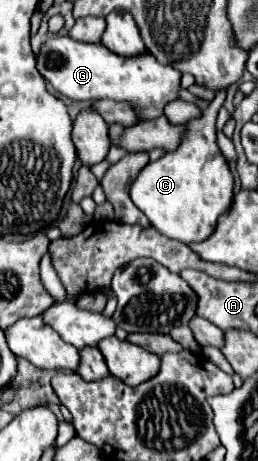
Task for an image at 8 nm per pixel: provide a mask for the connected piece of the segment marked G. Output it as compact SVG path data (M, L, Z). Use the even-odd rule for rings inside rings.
M52 37L44 43L38 57L38 71L52 87L74 99L112 99L128 101L136 111L138 121L156 119L168 101L174 101L180 91L180 73L170 65L162 65L150 53L134 57L120 57L106 49L102 43L80 43L70 37Z

